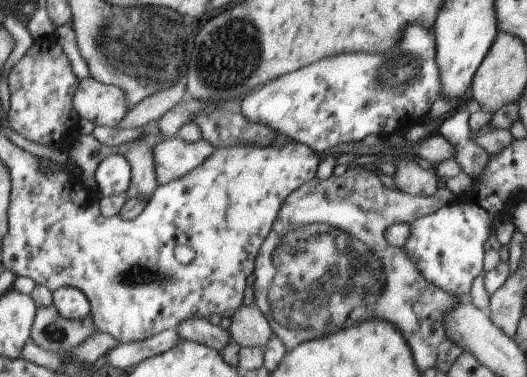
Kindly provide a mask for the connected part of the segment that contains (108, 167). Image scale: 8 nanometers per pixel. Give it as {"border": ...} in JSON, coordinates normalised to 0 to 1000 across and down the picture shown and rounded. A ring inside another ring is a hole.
{"border":[[[214,408],[195,422],[182,448],[190,520],[226,520],[235,515],[249,488],[249,438],[228,408]]]}

